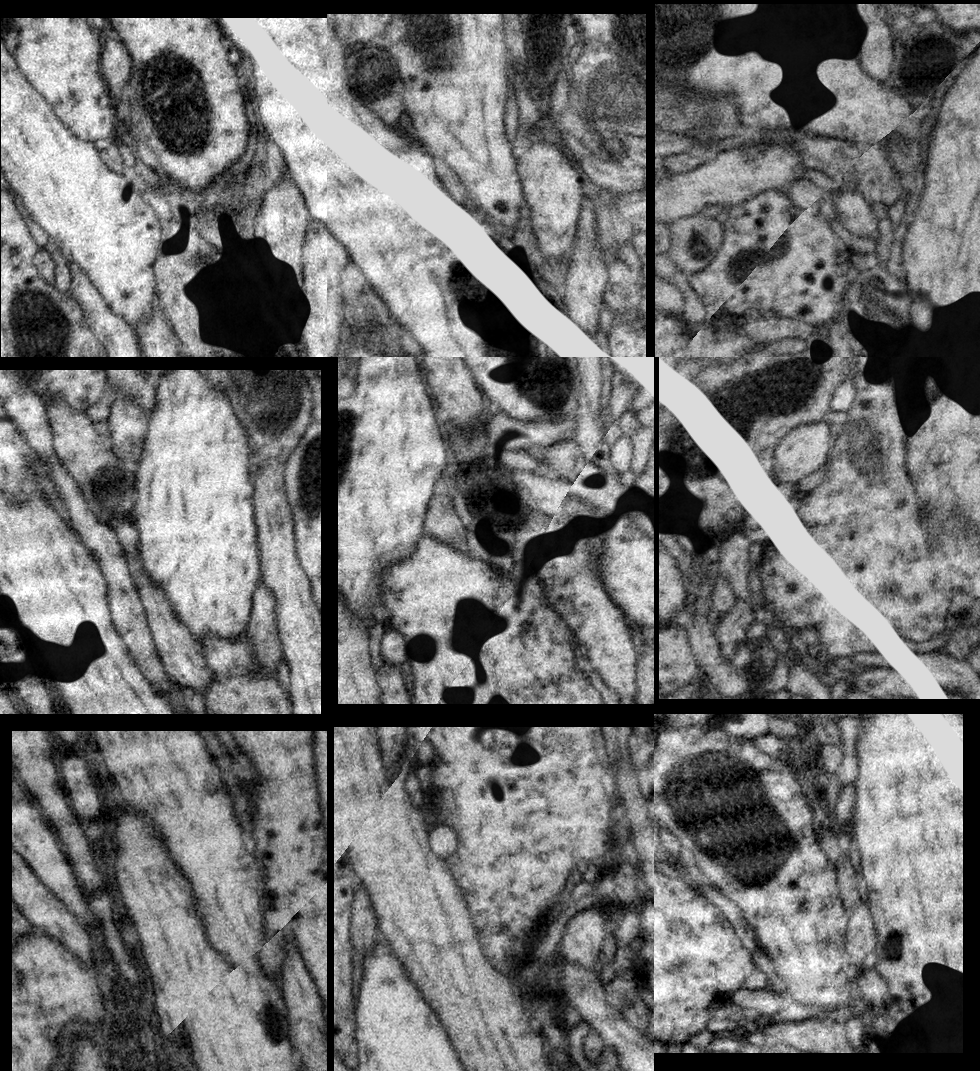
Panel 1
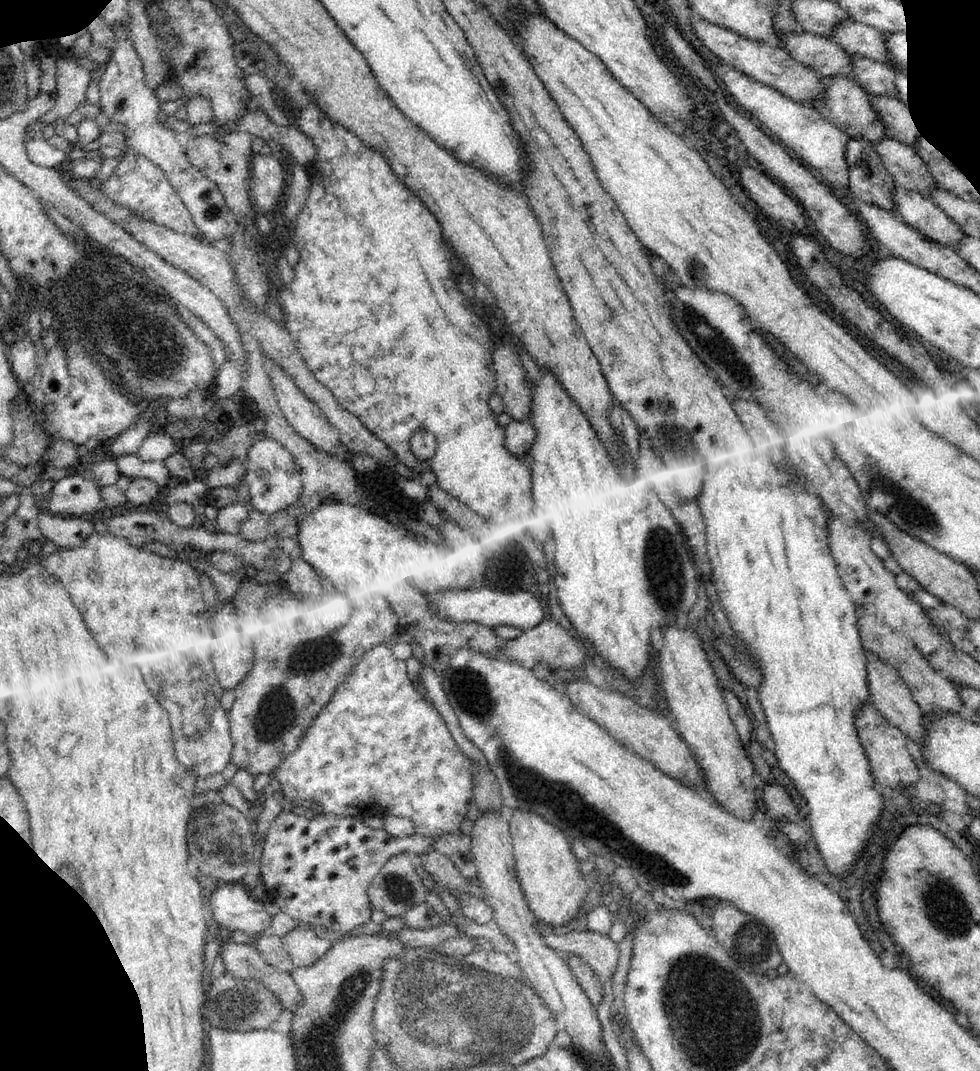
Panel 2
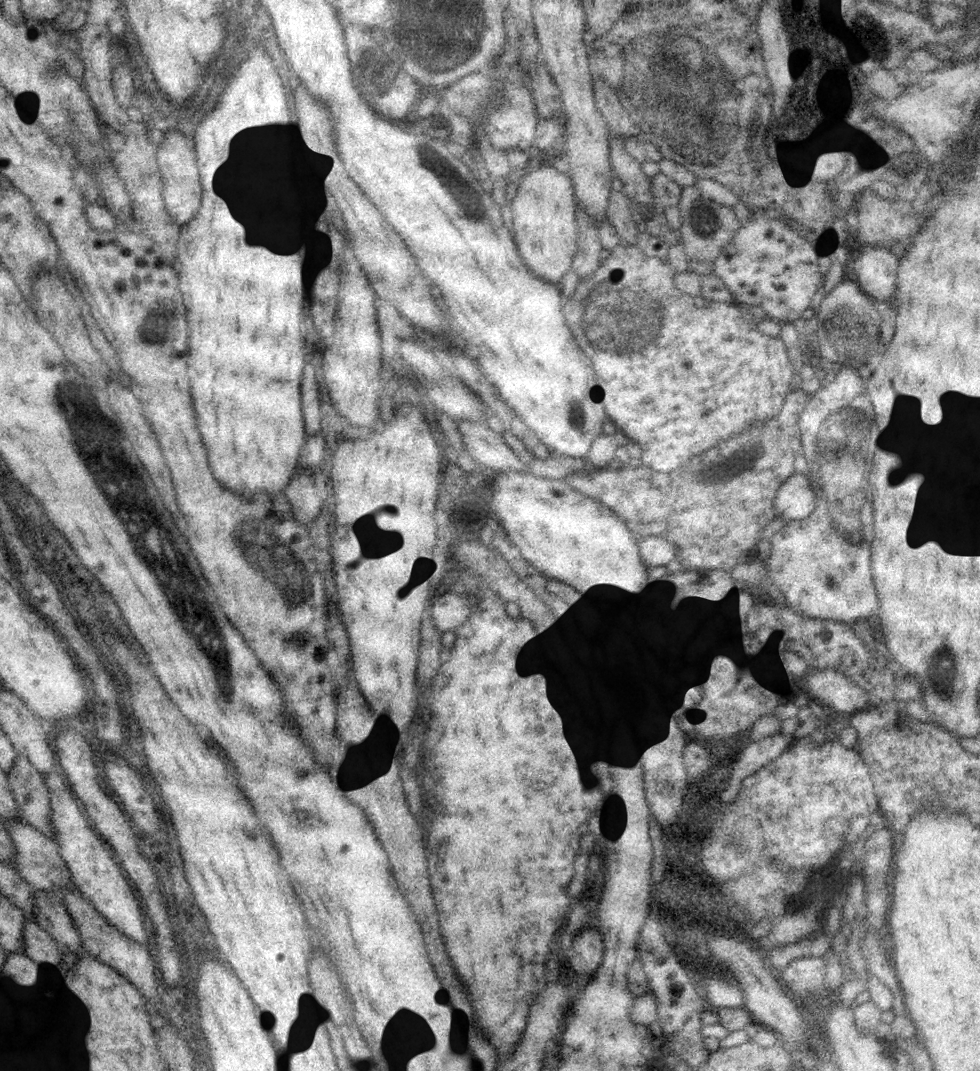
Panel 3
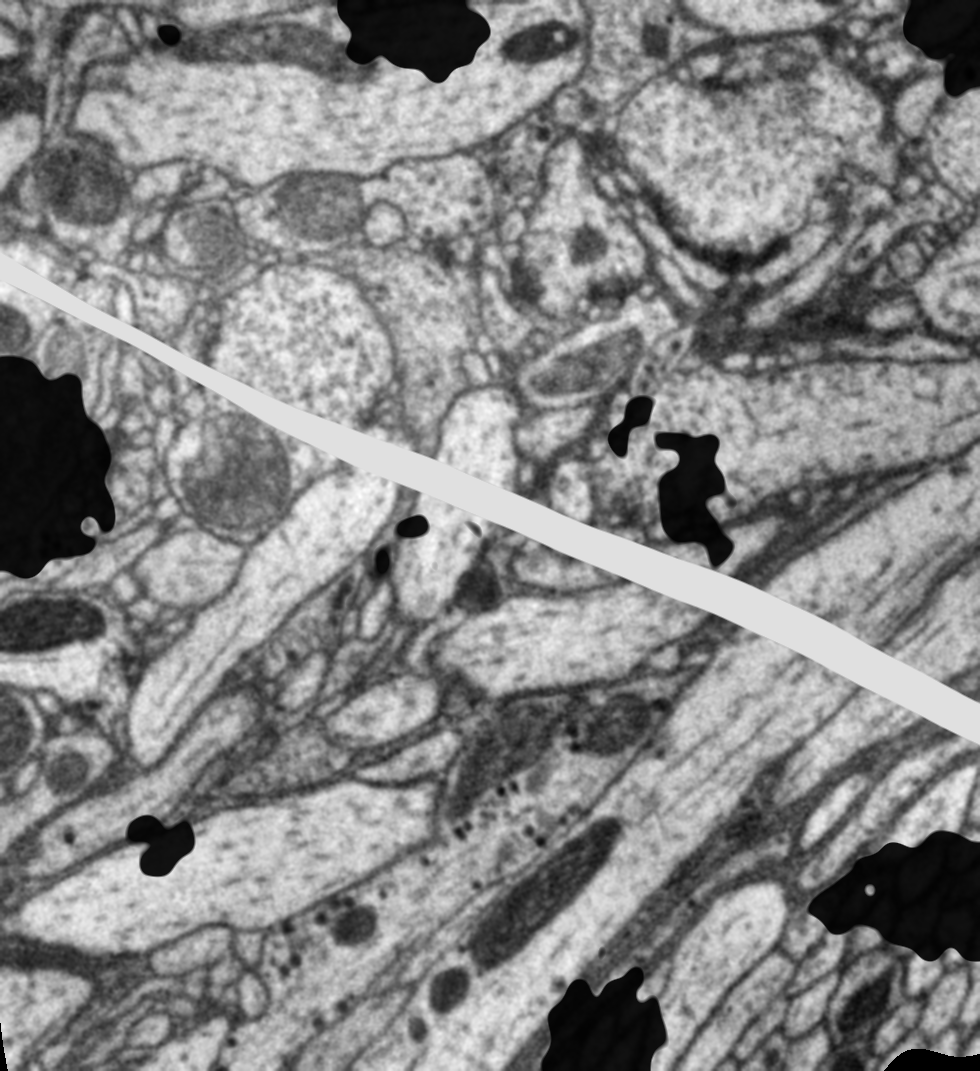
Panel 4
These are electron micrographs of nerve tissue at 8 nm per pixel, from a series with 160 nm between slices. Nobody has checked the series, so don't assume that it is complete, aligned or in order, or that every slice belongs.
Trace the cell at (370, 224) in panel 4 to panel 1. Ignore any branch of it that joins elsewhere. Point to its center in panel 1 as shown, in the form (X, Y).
(806, 449)

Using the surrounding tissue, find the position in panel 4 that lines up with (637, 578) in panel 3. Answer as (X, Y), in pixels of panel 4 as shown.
(502, 369)

